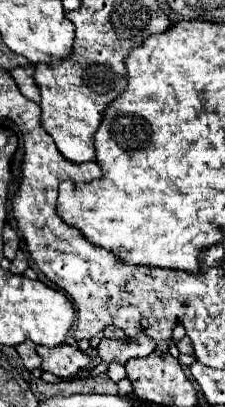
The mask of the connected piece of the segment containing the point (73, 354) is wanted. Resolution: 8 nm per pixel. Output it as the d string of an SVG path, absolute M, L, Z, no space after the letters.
M61 345L61 347L37 347L37 353L41 357L41 369L49 371L53 375L59 375L63 379L71 379L77 371L85 369L91 361L91 357L71 345Z

